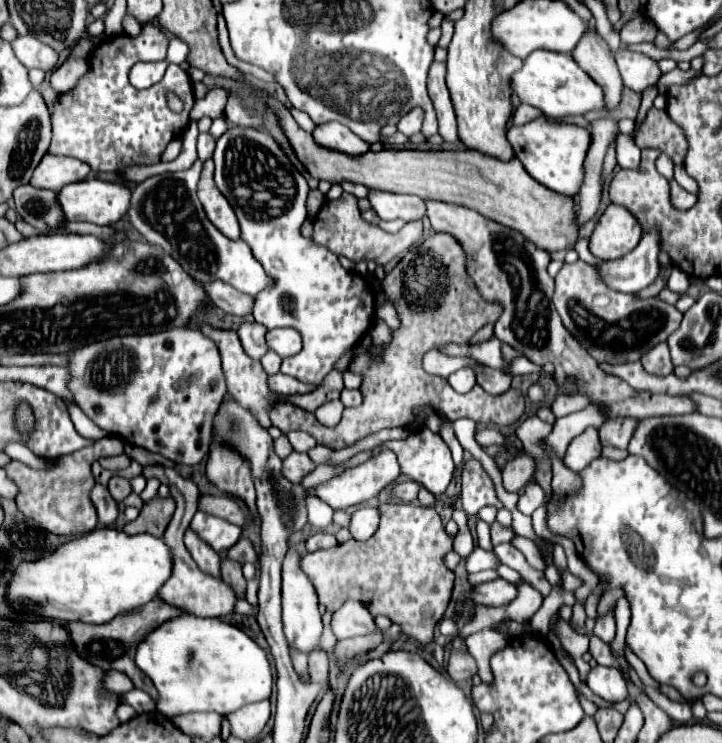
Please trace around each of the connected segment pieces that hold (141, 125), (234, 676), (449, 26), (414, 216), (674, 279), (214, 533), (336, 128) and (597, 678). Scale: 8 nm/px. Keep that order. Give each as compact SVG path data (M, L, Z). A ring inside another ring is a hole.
M151 23L143 25L141 35L135 39L129 35L115 35L101 41L89 59L89 73L75 89L55 99L49 153L81 159L93 171L107 173L115 173L135 163L157 163L167 143L181 137L189 125L189 111L195 103L189 75L179 65L171 63L165 77L149 89L135 89L127 75L135 61L163 61L167 43L169 39L163 35L161 27L153 27ZM165 91L175 91L183 99L183 113L169 111Z
M185 613L177 619L169 619L167 623L151 631L151 635L143 639L143 643L139 643L135 653L135 665L155 683L159 691L157 711L167 717L193 711L215 711L227 715L243 705L269 699L273 687L267 653L251 637L221 619L203 619Z
M443 19L441 23L441 39L439 39L439 45L441 47L447 47L449 41L453 37L453 21L451 19Z
M371 191L369 201L377 215L385 221L403 219L403 221L417 221L425 215L425 201L415 195L397 195L397 193L383 193Z
M673 267L671 277L667 281L667 287L679 295L685 295L689 289L689 275L685 271L681 271L679 267Z
M203 511L195 513L189 529L195 531L217 553L233 547L239 541L239 535L241 535L241 529L237 525L231 525L225 519L219 519L219 517L213 517L213 515L205 515Z
M337 121L317 125L311 135L319 145L323 145L327 149L349 153L349 155L361 155L361 153L369 151L369 147L371 147L365 139L359 139L359 135L355 135L349 127L343 127Z
M593 667L587 677L587 687L607 701L627 699L627 685L615 667Z

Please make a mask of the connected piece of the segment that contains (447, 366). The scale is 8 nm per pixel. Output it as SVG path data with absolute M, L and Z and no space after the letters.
M429 349L429 353L423 355L423 369L427 373L439 375L439 377L449 377L453 371L457 371L469 363L475 363L475 361L469 357L447 357L447 355L439 353L437 349Z

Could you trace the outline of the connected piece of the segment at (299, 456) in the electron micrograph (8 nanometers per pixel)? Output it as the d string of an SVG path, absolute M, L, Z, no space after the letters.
M293 451L287 459L283 459L283 475L293 483L299 483L313 469L315 469L315 463L309 459L307 453Z

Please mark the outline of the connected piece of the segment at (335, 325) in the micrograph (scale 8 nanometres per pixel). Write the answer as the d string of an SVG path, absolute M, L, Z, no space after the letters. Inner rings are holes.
M233 127L217 139L215 145L215 185L227 197L233 207L239 225L241 239L251 247L253 257L263 265L265 273L273 279L271 287L265 287L253 307L253 319L265 327L293 327L303 337L303 349L281 363L281 373L291 375L303 383L319 385L335 363L367 333L375 319L373 291L361 275L355 275L341 267L339 259L327 249L301 235L301 225L307 219L307 193L309 185L303 175L291 165L279 145L263 131L251 127Z

